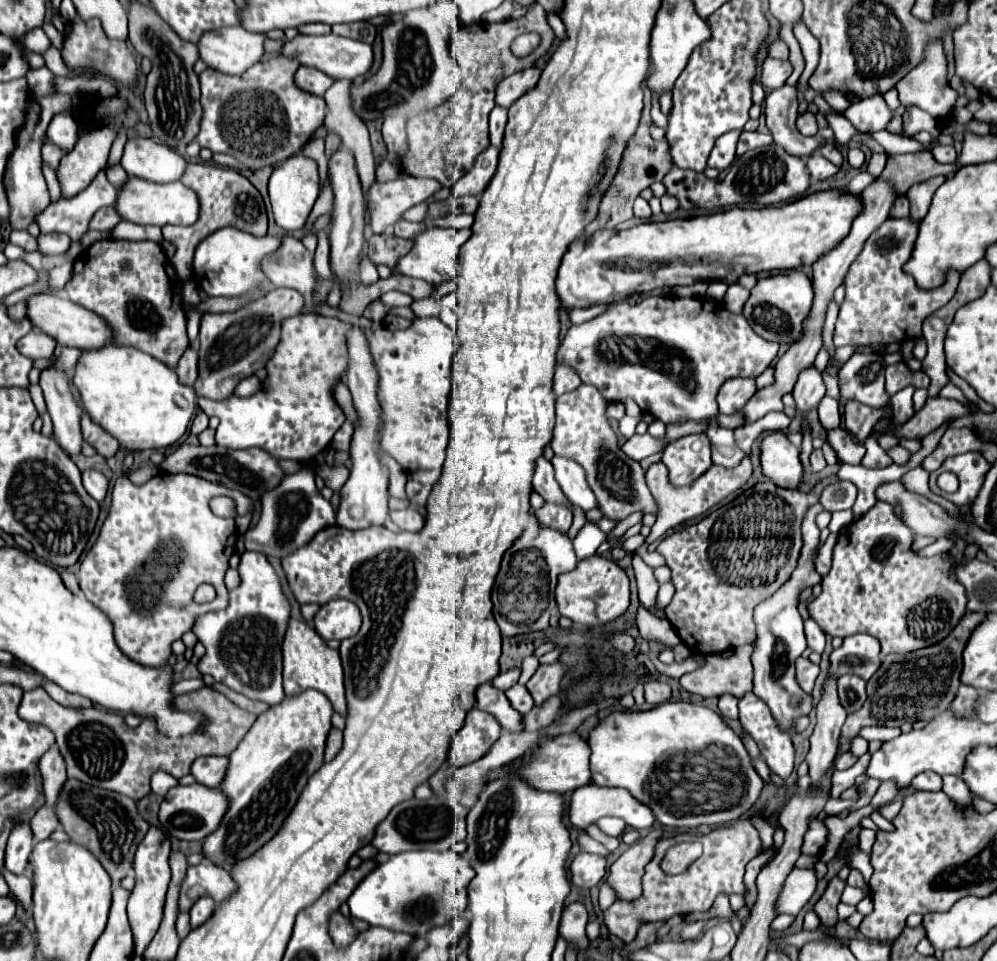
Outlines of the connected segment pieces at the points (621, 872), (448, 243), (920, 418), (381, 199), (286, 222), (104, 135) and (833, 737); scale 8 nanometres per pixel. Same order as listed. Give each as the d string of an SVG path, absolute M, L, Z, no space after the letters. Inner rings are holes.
M647 833L645 837L641 837L611 865L607 883L613 885L619 899L629 901L639 897L641 893L641 879L645 873L643 869L651 861L653 845L657 841L657 839L649 839L649 835L655 835L655 833Z
M433 227L421 235L415 237L415 247L403 255L397 265L395 273L407 275L407 277L417 277L425 279L433 285L441 285L443 281L449 281L455 277L455 267L457 267L457 257L461 253L463 243L471 237L471 229L443 229L443 227Z
M933 397L925 403L921 411L917 411L905 425L897 429L897 435L907 439L923 439L931 431L935 431L939 425L943 425L949 417L961 417L967 415L969 409L963 407L959 401Z
M405 177L389 183L375 181L369 189L369 213L371 213L371 229L373 233L391 231L393 223L401 219L401 213L409 207L423 203L443 185L435 179L421 177Z
M293 155L287 161L283 161L269 179L269 197L273 205L273 215L279 227L285 231L303 229L307 223L307 217L313 209L315 199L319 197L319 169L317 163L305 155Z
M103 127L87 137L81 137L73 151L63 155L57 167L61 197L73 197L81 193L95 179L95 173L107 165L113 139L115 129Z
M825 677L819 685L819 699L815 703L815 731L811 735L811 749L807 753L809 775L813 781L823 777L837 753L837 739L847 711L837 697L837 677Z

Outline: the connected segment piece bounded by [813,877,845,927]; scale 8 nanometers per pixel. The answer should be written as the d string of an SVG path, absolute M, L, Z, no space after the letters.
M839 877L831 879L827 891L823 893L823 897L813 907L813 911L817 913L817 917L821 919L821 923L825 927L833 927L837 923L837 905L839 905L839 897L841 897L843 887L845 887L845 883Z

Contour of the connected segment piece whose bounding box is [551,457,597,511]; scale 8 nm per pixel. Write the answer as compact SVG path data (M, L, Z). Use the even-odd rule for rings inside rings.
M553 457L553 467L555 467L555 479L559 487L563 489L565 497L581 507L583 511L591 511L597 507L597 499L593 491L589 489L585 481L585 473L581 465L575 465L575 461L567 461L565 457Z

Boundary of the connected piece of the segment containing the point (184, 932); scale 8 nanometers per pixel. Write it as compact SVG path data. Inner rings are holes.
M181 912L178 914L176 920L176 931L179 938L184 939L191 931L190 917L188 912Z

